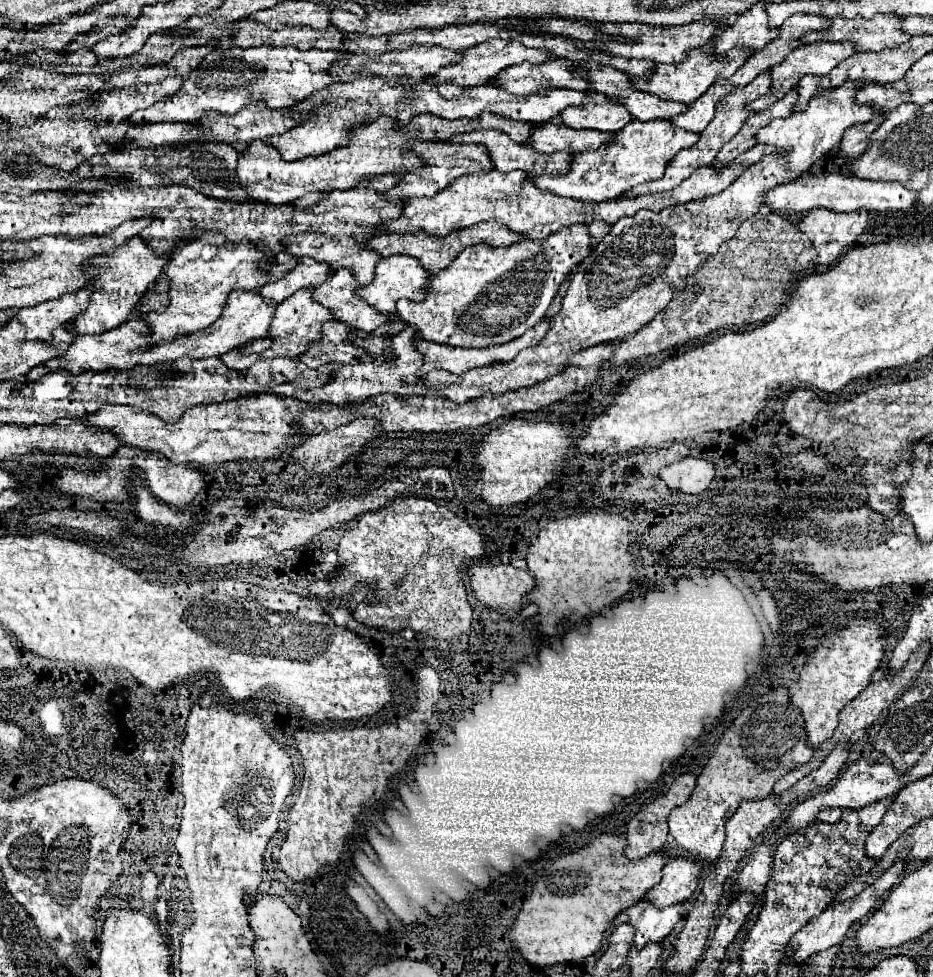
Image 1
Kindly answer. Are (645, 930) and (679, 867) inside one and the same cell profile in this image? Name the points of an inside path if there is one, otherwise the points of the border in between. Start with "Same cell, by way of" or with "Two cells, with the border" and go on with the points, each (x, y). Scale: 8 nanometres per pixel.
Two cells, with the border (644, 899), (646, 902), (651, 902), (654, 906), (657, 906), (661, 909), (679, 903), (683, 903), (685, 905)

